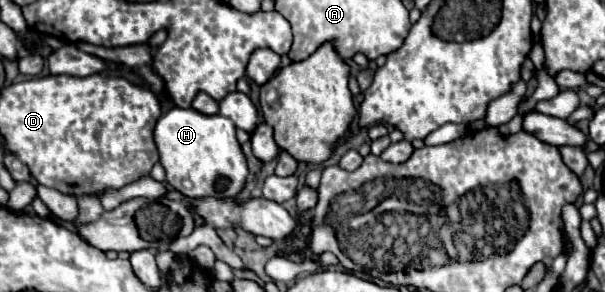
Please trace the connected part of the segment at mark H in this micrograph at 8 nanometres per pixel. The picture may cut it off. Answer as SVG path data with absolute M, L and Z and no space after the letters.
M171 108L167 114L163 114L157 120L155 126L155 144L159 148L159 156L161 156L161 164L167 172L167 182L179 190L181 194L189 196L189 198L217 198L217 200L225 200L225 198L235 198L243 188L245 188L245 180L249 174L247 168L247 160L245 154L235 138L235 124L231 120L227 120L221 114L213 114L213 116L205 116L193 108Z

